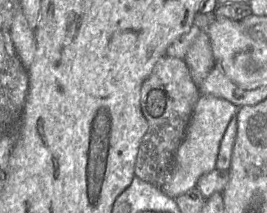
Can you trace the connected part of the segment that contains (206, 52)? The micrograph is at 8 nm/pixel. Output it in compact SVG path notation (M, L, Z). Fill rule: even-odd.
M200 30L184 61L188 65L193 82L199 87L215 64L209 36L205 30Z

